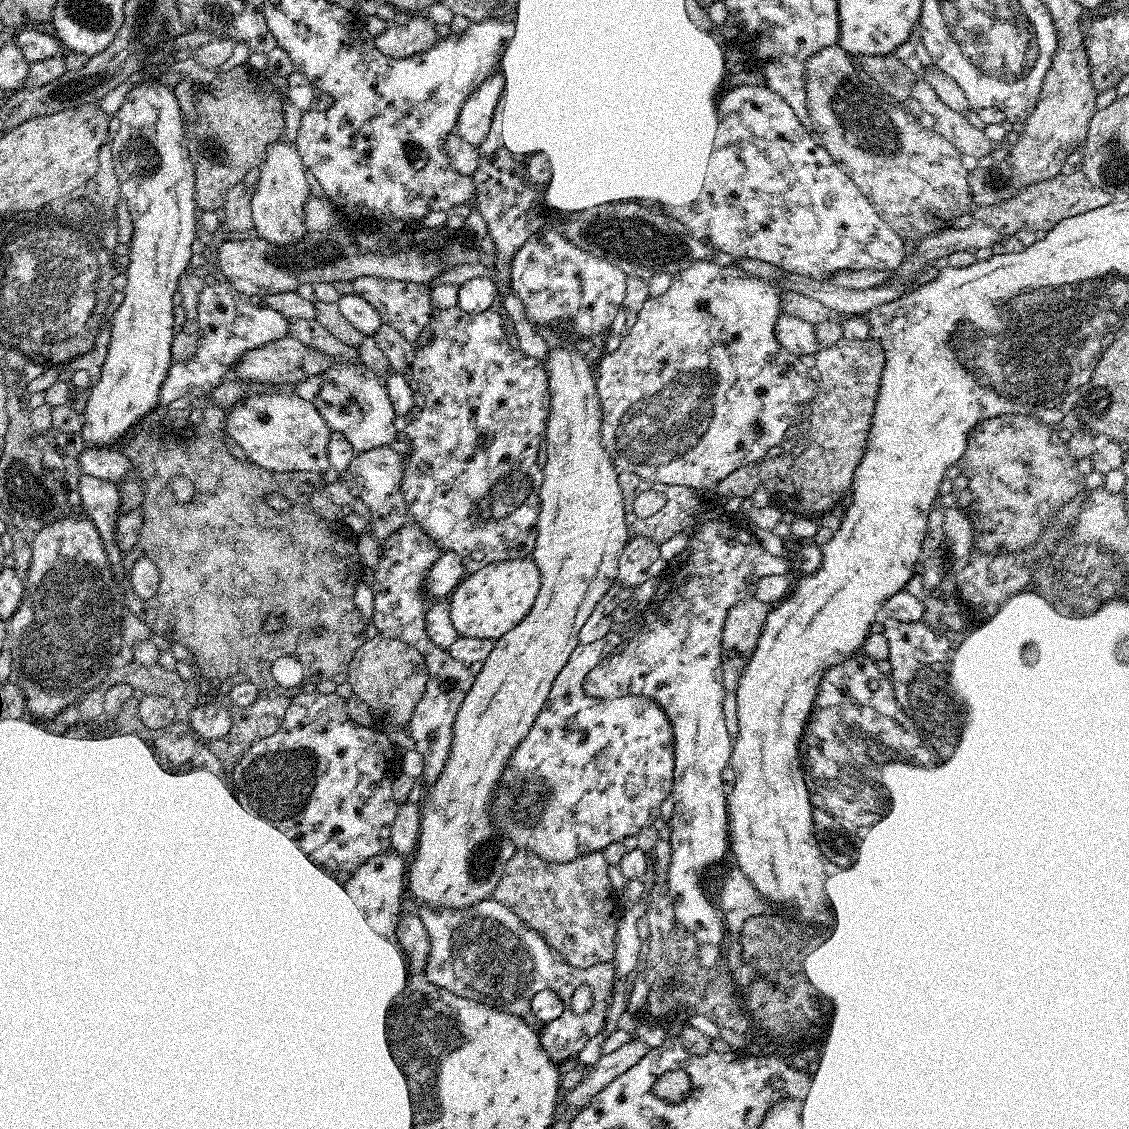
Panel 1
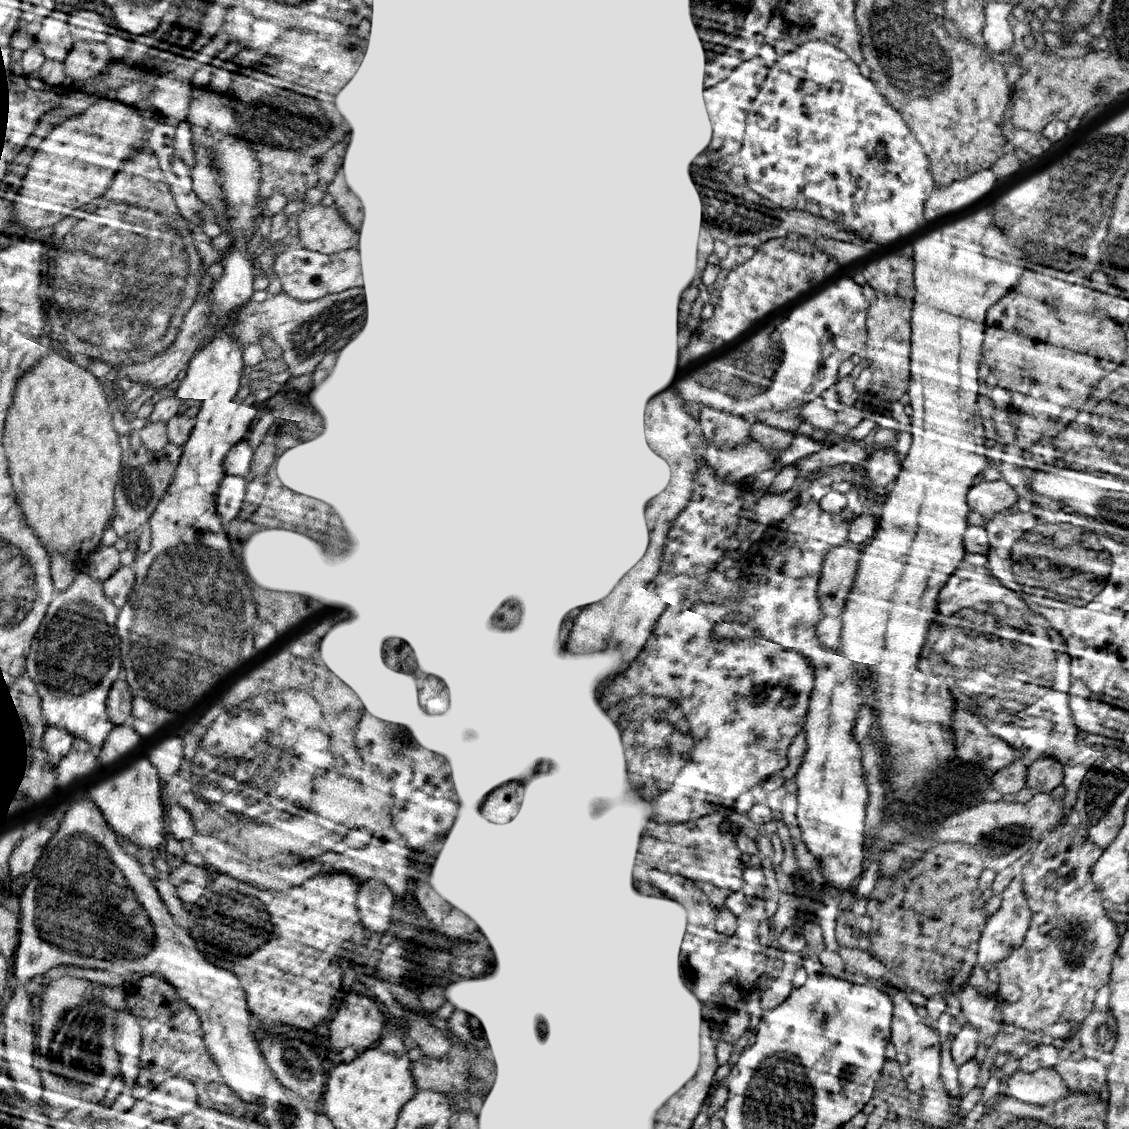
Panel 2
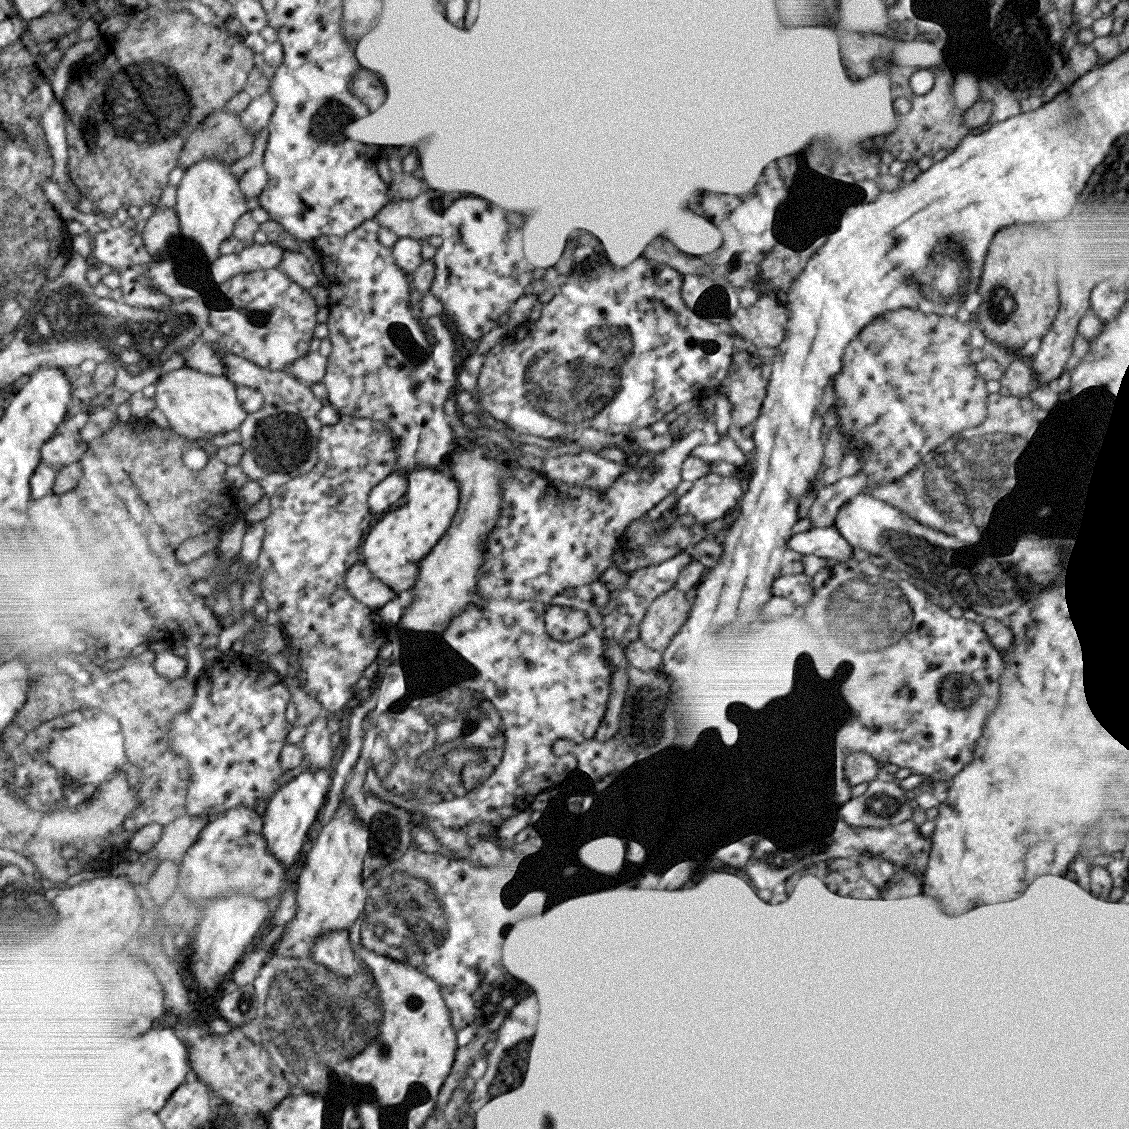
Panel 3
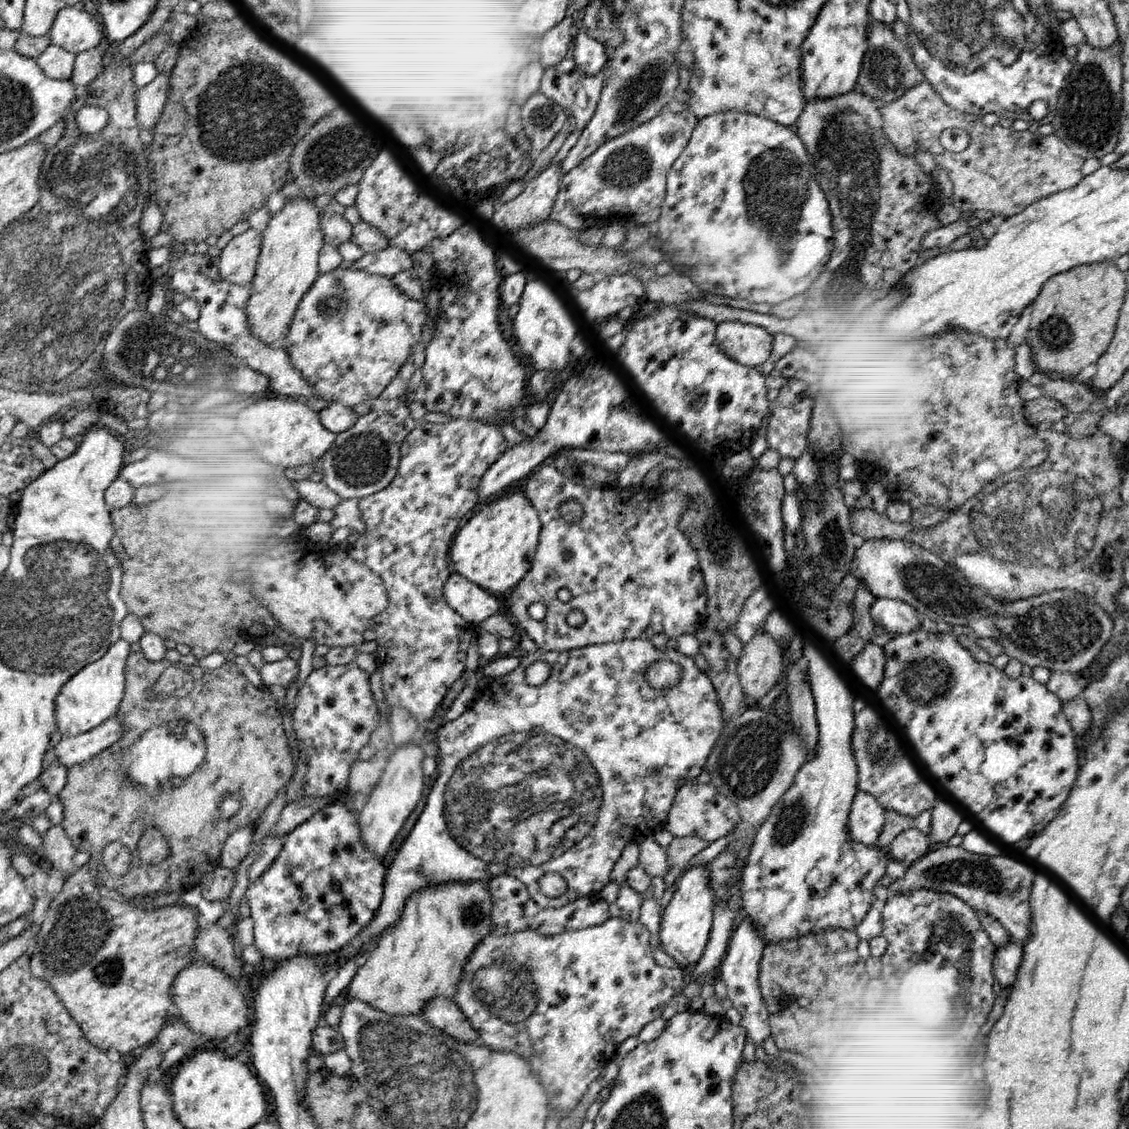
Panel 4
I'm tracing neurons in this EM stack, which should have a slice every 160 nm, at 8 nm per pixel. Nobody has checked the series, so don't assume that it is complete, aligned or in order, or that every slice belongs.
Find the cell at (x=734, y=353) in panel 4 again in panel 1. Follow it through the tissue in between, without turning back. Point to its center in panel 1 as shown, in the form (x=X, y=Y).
(x=797, y=336)

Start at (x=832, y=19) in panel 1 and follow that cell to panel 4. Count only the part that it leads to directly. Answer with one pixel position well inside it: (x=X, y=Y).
(x=745, y=16)

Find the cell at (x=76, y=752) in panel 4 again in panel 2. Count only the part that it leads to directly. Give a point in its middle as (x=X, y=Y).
(x=168, y=753)

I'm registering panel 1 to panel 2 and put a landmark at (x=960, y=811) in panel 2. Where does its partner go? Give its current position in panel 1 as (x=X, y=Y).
(x=817, y=889)

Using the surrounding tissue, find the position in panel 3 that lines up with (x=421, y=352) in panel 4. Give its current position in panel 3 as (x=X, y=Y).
(x=326, y=344)

